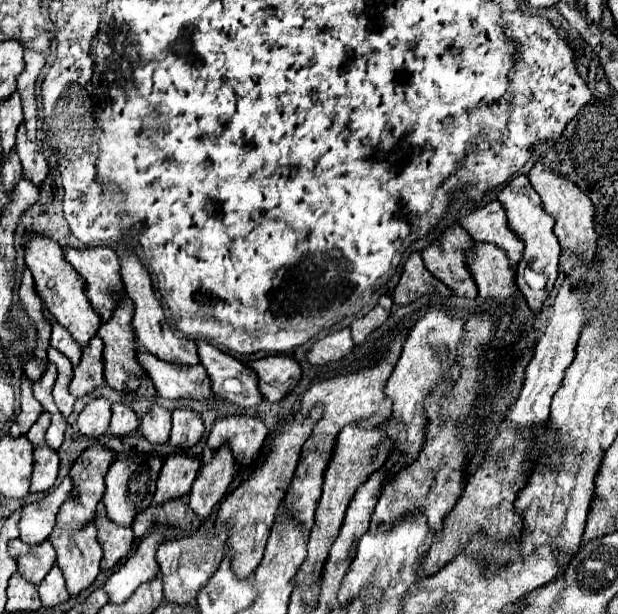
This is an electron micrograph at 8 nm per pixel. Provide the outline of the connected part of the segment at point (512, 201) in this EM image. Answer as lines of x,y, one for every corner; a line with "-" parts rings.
530,179
526,181
510,181
500,193
498,201
506,209
508,225
510,229
520,235
520,241
524,243
524,253
522,259
518,261
516,267
516,283
518,289
524,293
528,305
532,311
538,311
544,299
550,295
552,285
558,277
558,255
560,255
560,245
554,235
554,219
544,211
540,195
536,189
532,189

